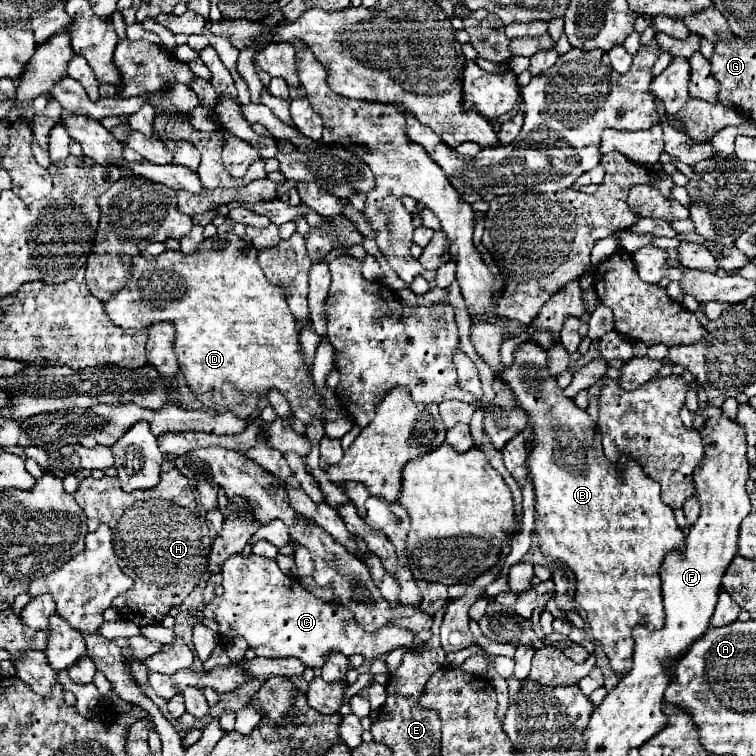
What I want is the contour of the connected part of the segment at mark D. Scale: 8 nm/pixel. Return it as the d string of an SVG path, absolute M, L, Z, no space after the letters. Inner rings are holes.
M237 236L223 240L208 238L193 254L165 250L159 256L135 256L131 266L131 282L105 302L109 320L123 328L147 328L153 322L171 320L175 324L175 354L179 368L183 370L191 390L209 398L207 402L211 410L235 410L233 404L237 398L237 414L249 416L257 410L257 400L265 396L267 390L277 388L285 394L291 412L303 424L323 418L325 398L317 392L311 370L303 360L297 320L289 312L285 288L271 284L265 278L257 264L257 250L249 240L241 240Z

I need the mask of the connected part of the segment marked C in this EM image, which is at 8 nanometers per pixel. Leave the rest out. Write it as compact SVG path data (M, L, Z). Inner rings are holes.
M233 554L225 560L221 570L225 592L203 608L203 616L219 622L221 638L229 640L241 636L259 656L295 656L309 668L321 668L327 654L333 650L345 656L361 654L367 660L373 660L399 646L411 646L411 650L417 650L423 644L419 642L413 646L413 634L395 626L385 626L375 634L367 634L349 610L343 610L343 606L329 606L321 598L315 598L297 578L285 576L271 558L257 554L243 558L241 554Z

